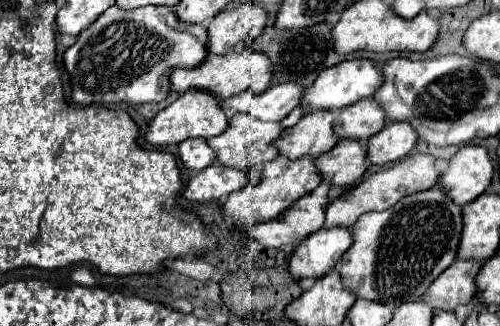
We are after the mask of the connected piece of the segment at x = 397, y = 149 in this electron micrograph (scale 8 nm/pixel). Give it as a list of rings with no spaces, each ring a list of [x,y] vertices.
[[[385,124],[381,132],[367,140],[367,160],[375,166],[391,164],[411,152],[417,134],[409,124]]]

